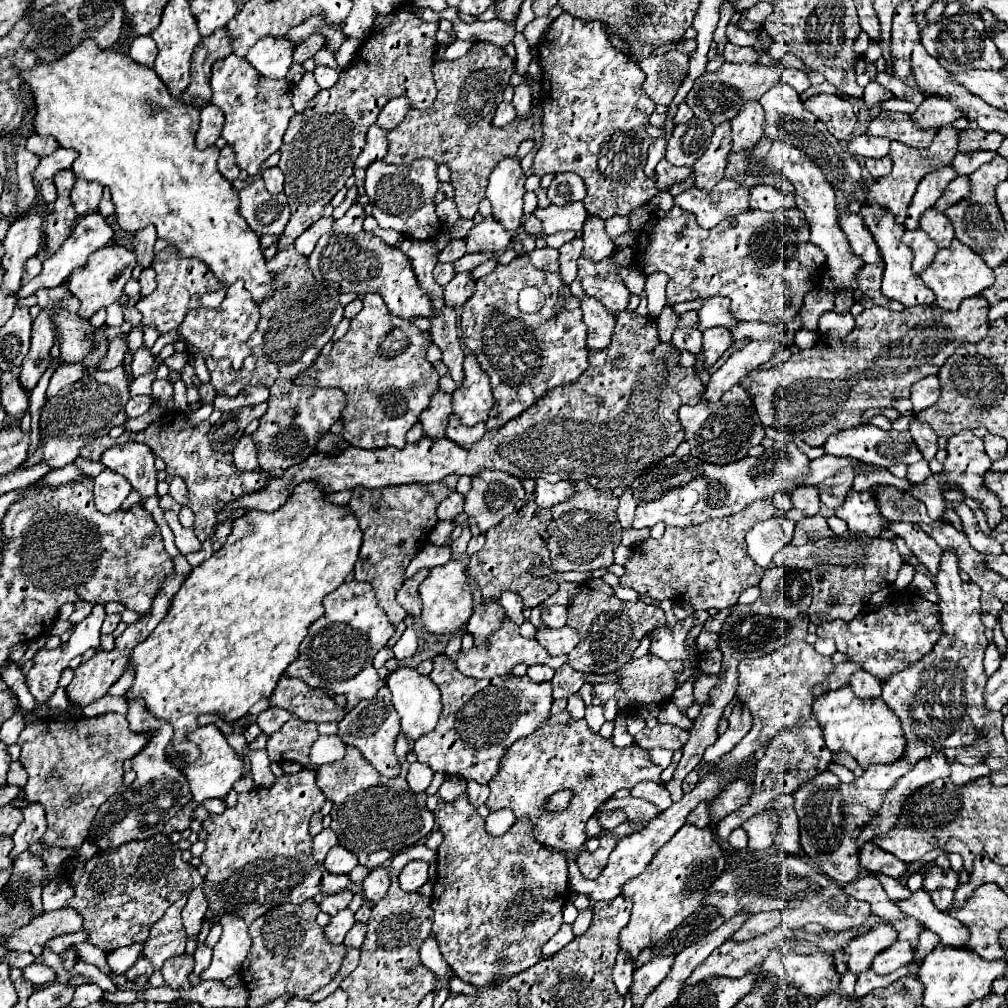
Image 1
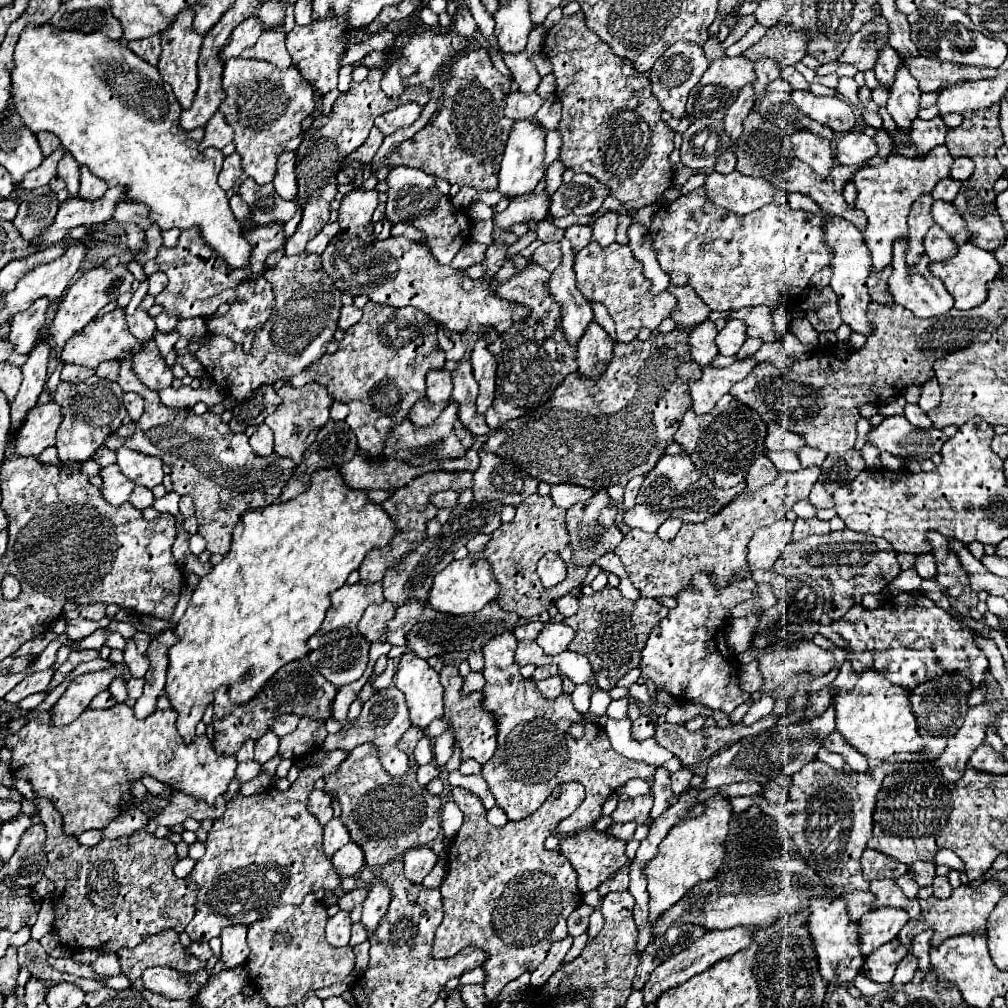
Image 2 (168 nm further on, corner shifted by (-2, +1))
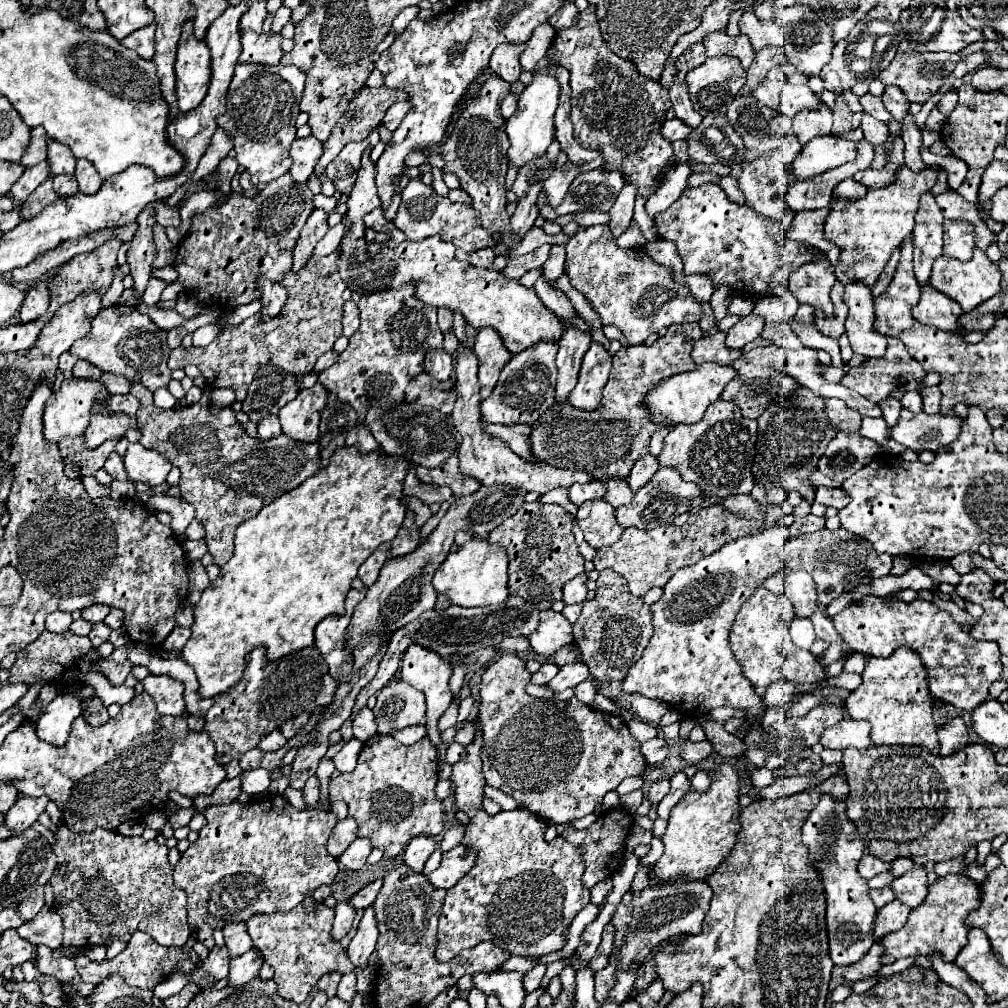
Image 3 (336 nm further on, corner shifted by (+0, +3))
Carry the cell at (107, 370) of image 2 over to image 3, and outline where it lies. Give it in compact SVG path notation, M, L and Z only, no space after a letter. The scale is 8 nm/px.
M104 372L100 382L108 388L110 394L126 394L126 392L130 392L130 382L124 376L112 376L112 372Z

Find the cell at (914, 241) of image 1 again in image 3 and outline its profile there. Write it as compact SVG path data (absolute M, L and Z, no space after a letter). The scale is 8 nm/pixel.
M944 220L944 256L968 260L974 248L974 228L964 220Z

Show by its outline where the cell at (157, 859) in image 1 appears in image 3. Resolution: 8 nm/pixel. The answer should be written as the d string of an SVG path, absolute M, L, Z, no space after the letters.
M58 824L58 832L56 832L56 838L54 838L52 850L54 850L56 858L58 858L58 866L56 866L56 872L50 878L50 886L54 890L54 908L56 908L56 912L60 914L62 922L64 922L64 946L90 948L90 946L108 946L114 940L128 942L130 936L136 930L142 930L142 932L150 934L162 946L184 946L186 944L186 940L192 934L192 930L190 930L190 926L186 922L186 894L182 890L178 890L174 886L174 882L172 882L172 868L168 864L168 848L166 846L160 846L156 840L144 840L142 836L122 836L122 834L114 832L114 830L96 828L94 832L86 834L86 832L72 832L64 824Z

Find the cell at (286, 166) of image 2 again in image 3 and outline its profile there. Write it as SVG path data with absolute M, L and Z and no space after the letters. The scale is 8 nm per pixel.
M314 136L296 138L290 146L292 166L288 172L290 172L292 180L296 180L298 184L306 184L310 174L314 172L314 166L320 156L322 156L322 142L318 138L314 138Z

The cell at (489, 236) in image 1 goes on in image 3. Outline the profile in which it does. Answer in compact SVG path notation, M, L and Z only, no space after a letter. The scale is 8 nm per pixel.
M570 162L564 168L556 168L554 174L542 186L542 194L546 196L546 204L552 206L552 208L556 208L562 202L568 186L570 186L570 182L576 176L578 176L578 168L572 166Z

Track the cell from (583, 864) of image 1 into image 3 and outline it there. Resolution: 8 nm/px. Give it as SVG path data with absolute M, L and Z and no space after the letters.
M614 808L614 810L608 810L608 812L600 814L598 820L592 826L588 826L586 830L576 830L574 826L564 828L564 832L562 832L564 840L574 844L580 850L580 854L584 856L584 864L586 864L584 876L582 876L584 888L592 888L594 884L610 878L618 870L618 866L622 864L624 852L626 852L624 842L626 842L626 836L630 832L630 826L632 826L630 814L622 808Z

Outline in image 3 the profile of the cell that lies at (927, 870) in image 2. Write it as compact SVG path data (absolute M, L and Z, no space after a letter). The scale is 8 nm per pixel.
M900 858L900 860L892 862L892 874L894 876L902 876L904 872L912 872L912 868L916 868L916 864L908 858Z

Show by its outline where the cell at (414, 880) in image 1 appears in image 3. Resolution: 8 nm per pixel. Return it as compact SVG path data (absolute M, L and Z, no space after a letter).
M420 836L408 844L408 848L402 854L402 860L406 866L410 866L416 872L424 872L424 864L428 856L434 852L434 840L428 836Z

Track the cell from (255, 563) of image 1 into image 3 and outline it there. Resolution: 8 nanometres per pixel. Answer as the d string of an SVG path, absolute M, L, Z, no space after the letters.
M354 446L338 448L326 468L236 528L234 554L220 568L220 576L202 592L200 602L194 604L192 636L180 652L180 658L196 672L202 698L222 694L236 684L244 672L244 658L254 648L262 646L268 660L278 660L288 652L312 646L314 628L324 616L344 614L344 598L360 564L400 530L406 514L400 498L408 466L406 456L378 452L362 456Z

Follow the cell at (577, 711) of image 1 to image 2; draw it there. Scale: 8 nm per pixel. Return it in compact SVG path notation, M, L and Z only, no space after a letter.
M580 684L580 686L576 686L576 690L572 692L572 702L574 702L574 706L576 706L576 710L580 712L580 714L586 714L588 712L588 708L590 708L590 686L588 684Z

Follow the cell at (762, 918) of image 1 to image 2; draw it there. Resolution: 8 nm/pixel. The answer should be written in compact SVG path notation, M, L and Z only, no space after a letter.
M746 926L740 928L732 928L732 930L714 930L714 932L706 932L696 944L692 944L690 948L682 950L680 954L676 954L674 958L662 962L648 978L642 994L644 994L644 1004L652 1004L654 1000L658 1000L660 992L666 988L674 988L678 984L684 984L688 978L692 978L698 972L704 972L710 964L722 960L724 956L732 956L734 952L740 952L744 948L750 946L750 938L752 938L752 930Z

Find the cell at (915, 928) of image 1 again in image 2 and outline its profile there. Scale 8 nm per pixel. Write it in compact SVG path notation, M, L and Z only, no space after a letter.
M922 932L922 934L918 934L916 938L914 938L914 942L912 942L912 954L918 958L918 964L920 964L920 968L922 970L930 970L932 966L930 966L930 956L928 956L928 952L930 952L930 932Z

